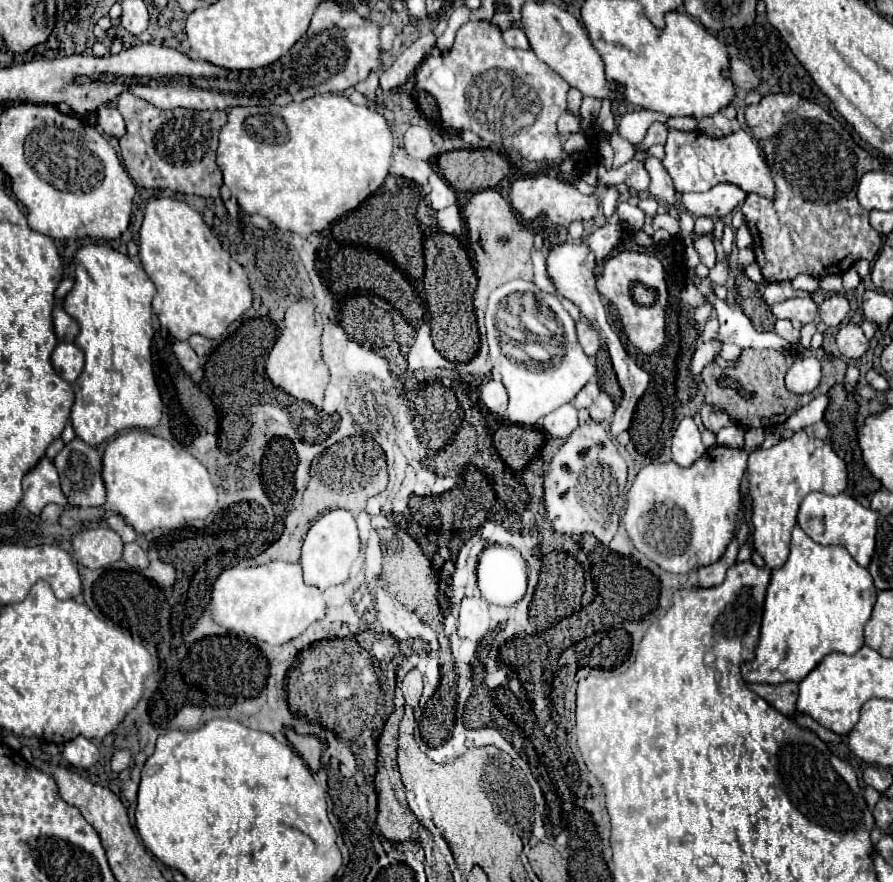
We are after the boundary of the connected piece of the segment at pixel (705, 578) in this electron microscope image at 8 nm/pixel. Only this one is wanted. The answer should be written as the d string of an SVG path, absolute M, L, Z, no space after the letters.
M733 538L721 560L717 560L711 566L703 566L703 568L697 570L697 582L695 582L695 586L697 588L713 588L713 586L719 586L725 580L727 570L735 564L737 550L739 550L739 546L737 546L737 540Z

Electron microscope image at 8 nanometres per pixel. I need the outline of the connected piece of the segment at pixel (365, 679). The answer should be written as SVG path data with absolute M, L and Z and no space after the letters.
M333 638L321 640L309 646L299 654L297 664L287 674L287 702L291 712L305 716L307 720L317 720L321 726L325 720L331 720L331 730L351 748L357 758L359 770L365 774L365 780L373 780L375 776L375 762L377 762L377 738L383 732L383 724L389 714L395 710L393 698L379 698L379 672L371 654L361 648L355 638Z

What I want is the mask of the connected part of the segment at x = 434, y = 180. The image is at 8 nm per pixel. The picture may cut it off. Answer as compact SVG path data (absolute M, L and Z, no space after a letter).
M431 174L429 178L429 184L431 184L431 192L429 192L429 204L433 210L443 210L451 204L457 202L455 198L455 190L445 182L443 176L439 174Z

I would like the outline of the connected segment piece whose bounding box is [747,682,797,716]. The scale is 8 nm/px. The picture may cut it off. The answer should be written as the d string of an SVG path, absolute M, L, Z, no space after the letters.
M785 682L779 686L773 686L773 684L747 684L747 686L757 696L767 700L781 714L793 716L797 712L795 710L795 702L797 702L797 684L795 682Z

